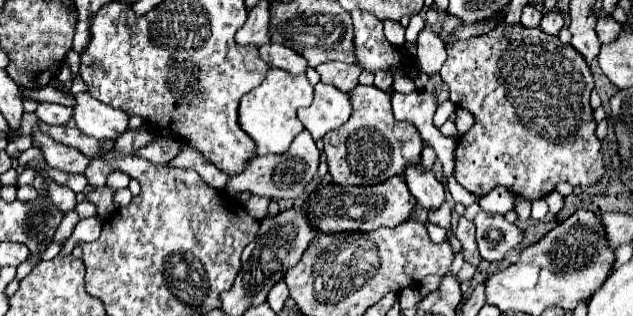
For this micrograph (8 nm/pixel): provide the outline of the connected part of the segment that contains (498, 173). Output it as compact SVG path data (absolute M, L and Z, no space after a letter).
M503 20L501 26L493 28L487 34L471 36L467 40L453 40L451 44L447 44L447 60L441 68L441 76L443 76L445 84L449 86L451 102L459 108L465 108L465 110L473 112L475 120L477 120L475 126L459 138L457 150L455 150L455 178L463 188L473 192L475 196L485 196L495 186L505 186L513 194L519 194L527 200L537 200L537 198L547 196L557 186L557 182L567 182L571 186L587 186L587 184L595 184L603 176L601 142L595 136L595 126L597 124L593 120L593 110L589 106L589 94L593 90L593 76L591 76L589 66L583 62L583 56L575 48L571 48L569 44L561 44L561 40L557 36L545 34L539 26L537 28L525 28L521 22L515 24L515 26L507 26L505 20Z

